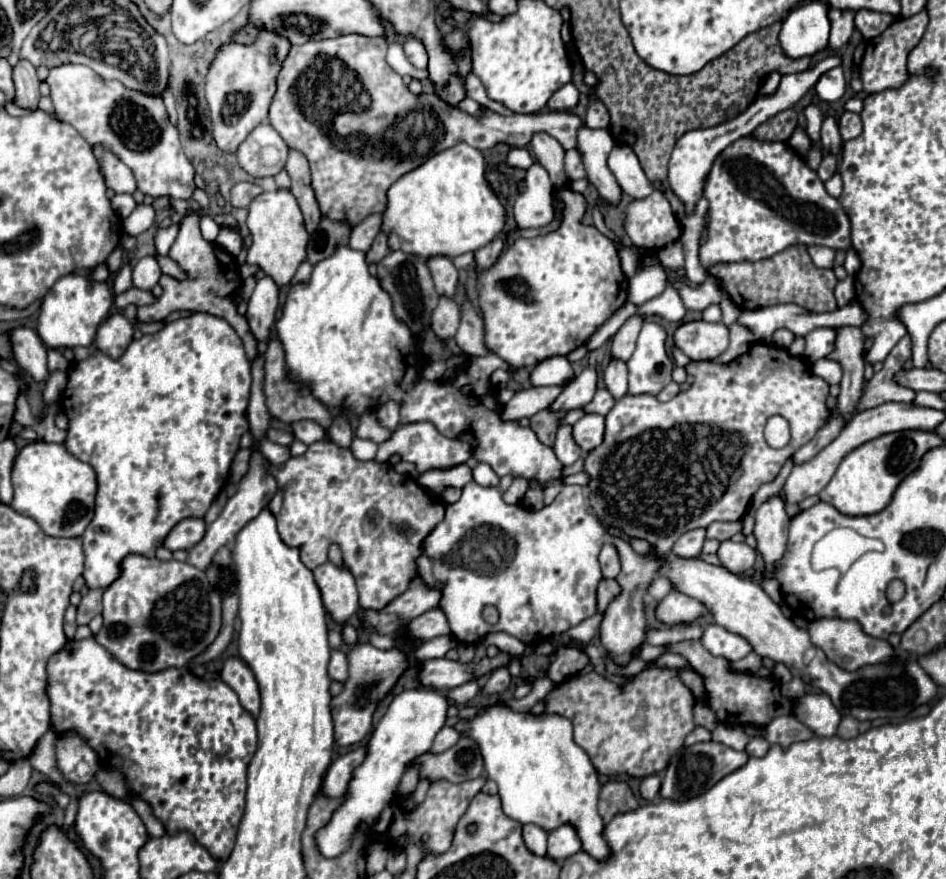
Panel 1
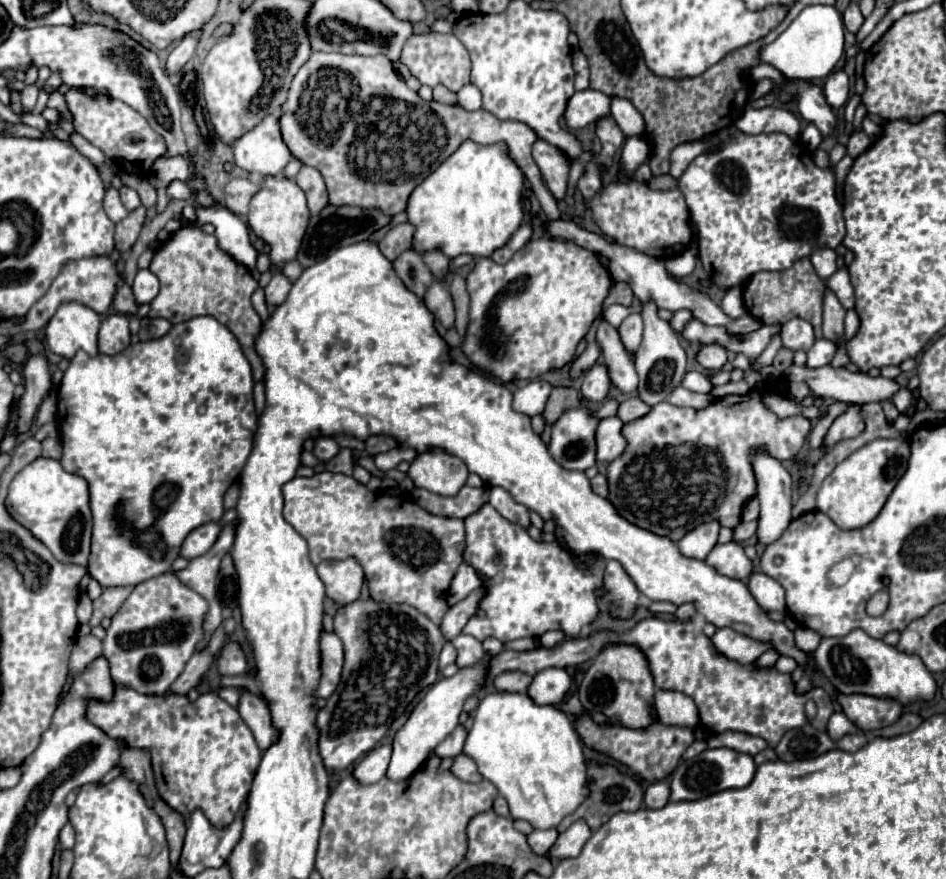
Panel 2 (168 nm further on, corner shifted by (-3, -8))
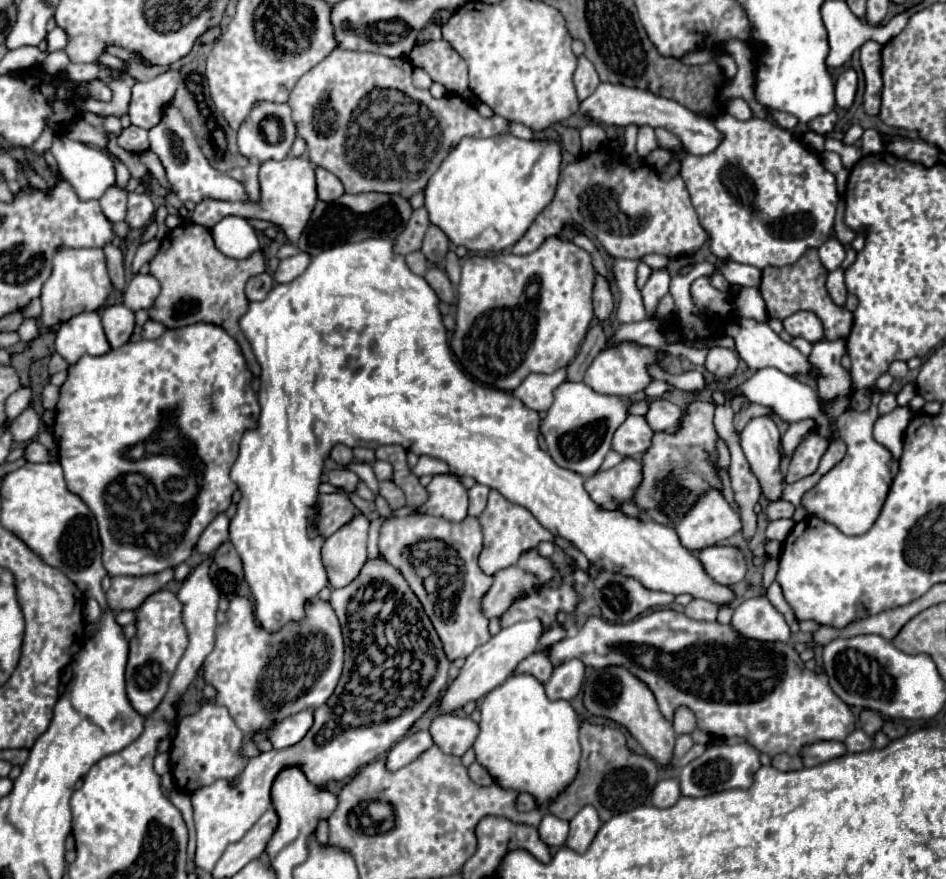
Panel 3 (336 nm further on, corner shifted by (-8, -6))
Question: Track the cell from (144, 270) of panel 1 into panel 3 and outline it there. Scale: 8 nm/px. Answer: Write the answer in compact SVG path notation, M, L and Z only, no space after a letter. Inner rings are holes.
M137 274L123 292L125 306L131 308L133 312L141 308L151 308L157 296L159 296L159 282L151 274Z

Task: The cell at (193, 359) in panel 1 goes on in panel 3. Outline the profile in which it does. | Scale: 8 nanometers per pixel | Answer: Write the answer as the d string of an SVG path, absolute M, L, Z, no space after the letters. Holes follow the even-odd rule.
M189 324L187 328L175 328L167 330L161 338L155 340L139 340L123 344L117 350L111 350L103 356L81 356L79 362L69 366L69 378L61 386L61 398L55 410L55 440L59 444L59 464L63 466L65 480L71 492L79 494L83 502L91 508L91 512L97 518L99 524L99 538L103 544L103 566L111 578L115 576L147 576L155 572L163 572L167 568L175 568L177 564L185 562L193 546L197 544L199 534L203 528L221 512L225 512L231 504L231 494L237 488L237 484L231 480L229 470L231 464L237 458L239 452L239 440L247 428L255 428L259 420L259 400L257 394L251 388L251 372L247 368L247 362L243 360L243 352L239 352L239 344L233 336L223 332L217 324ZM183 448L197 448L199 454L195 454L195 460L199 462L199 486L197 478L191 472L191 464L183 456ZM115 546L125 546L131 552L117 552Z

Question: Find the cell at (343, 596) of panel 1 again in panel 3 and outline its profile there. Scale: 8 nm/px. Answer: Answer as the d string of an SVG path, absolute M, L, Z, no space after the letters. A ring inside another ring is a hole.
M355 516L347 526L325 540L321 556L331 588L343 588L359 576L367 562L367 530L369 520Z

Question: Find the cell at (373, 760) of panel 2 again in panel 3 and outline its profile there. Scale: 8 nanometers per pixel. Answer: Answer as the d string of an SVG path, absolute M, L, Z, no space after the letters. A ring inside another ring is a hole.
M415 732L405 736L403 740L399 740L389 752L387 752L387 760L385 760L385 768L395 772L403 766L407 766L409 762L413 762L421 752L425 752L427 748L433 746L433 738L429 732Z

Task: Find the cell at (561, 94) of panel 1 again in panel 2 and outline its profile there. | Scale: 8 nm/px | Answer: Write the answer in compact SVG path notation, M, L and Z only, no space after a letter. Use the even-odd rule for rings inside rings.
M582 90L574 92L566 108L566 124L570 128L584 128L588 124L596 124L598 120L610 116L612 98L598 90Z

